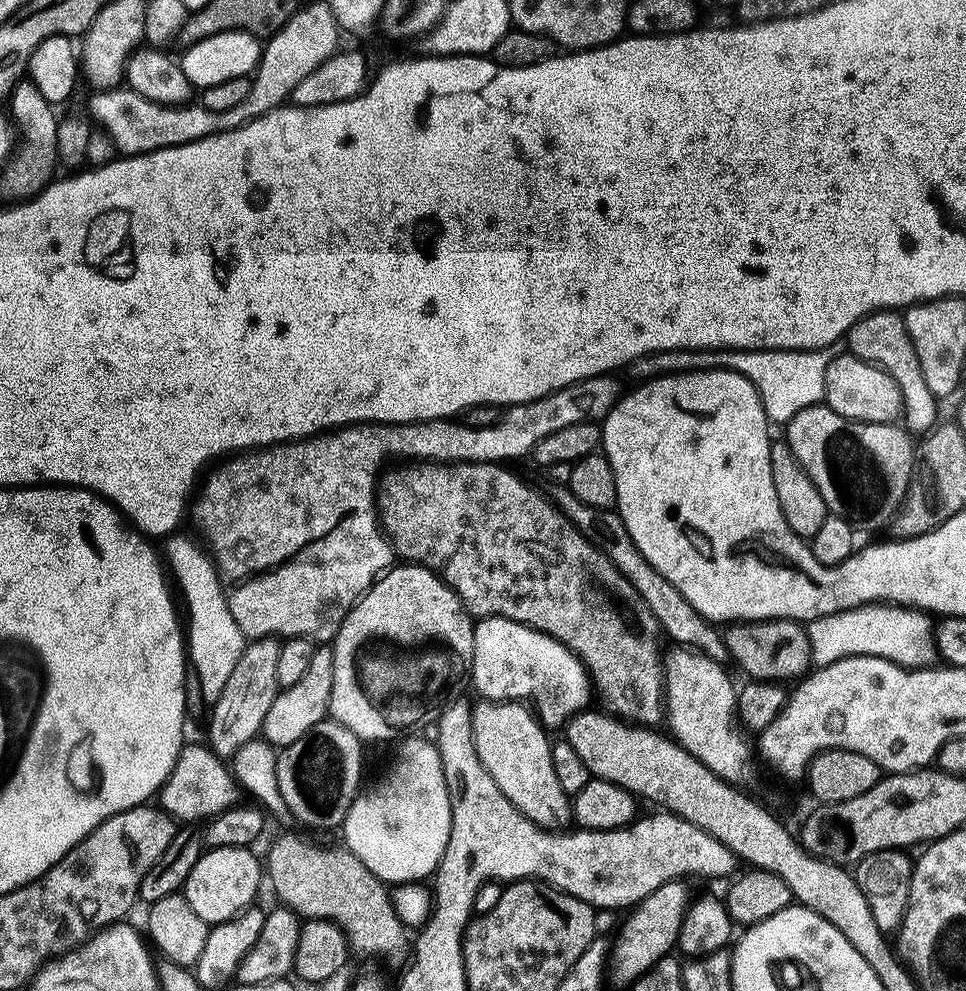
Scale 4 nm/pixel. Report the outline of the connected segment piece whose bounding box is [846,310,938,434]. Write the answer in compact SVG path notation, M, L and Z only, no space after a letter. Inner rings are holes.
M885 310L873 312L871 316L864 316L848 331L847 344L847 351L851 355L856 356L859 360L867 360L869 364L876 365L890 378L894 378L904 399L903 415L906 420L908 416L909 425L907 424L907 427L913 433L924 434L937 427L936 404L938 404L938 398L930 390L926 377L922 375L922 362L918 362L918 350L914 350L910 330L906 326L904 316L899 311Z

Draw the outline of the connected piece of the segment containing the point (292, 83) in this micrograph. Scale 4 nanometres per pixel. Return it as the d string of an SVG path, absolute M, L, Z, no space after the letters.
M320 2L313 8L301 7L293 15L291 22L284 29L267 41L262 52L258 71L252 80L252 92L234 110L226 114L210 114L203 106L169 106L147 100L137 92L124 86L99 93L96 112L100 115L99 123L107 128L116 143L116 151L121 157L149 156L152 152L161 152L167 148L181 148L193 144L207 136L220 136L224 132L233 132L253 124L258 118L275 112L291 97L292 91L314 71L322 62L321 57L312 56L312 44L320 43L324 48L335 49L342 37L342 29L326 2Z

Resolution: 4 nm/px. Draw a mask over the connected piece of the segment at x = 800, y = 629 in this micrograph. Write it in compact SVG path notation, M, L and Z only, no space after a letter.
M739 621L727 627L723 637L731 659L749 674L751 681L794 682L803 679L813 667L808 631L799 621Z

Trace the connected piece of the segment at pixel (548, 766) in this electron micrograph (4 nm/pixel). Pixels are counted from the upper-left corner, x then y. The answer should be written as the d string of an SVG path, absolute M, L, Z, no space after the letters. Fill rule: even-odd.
M480 702L480 705L475 705L472 714L472 738L478 758L482 760L482 766L486 766L490 778L498 782L498 790L502 790L502 794L510 798L512 805L527 820L552 830L563 818L564 812L566 816L569 811L570 797L562 790L562 786L558 783L558 776L554 774L553 741L548 740L549 733L543 723L531 711L528 713L524 707L525 705L520 702Z

